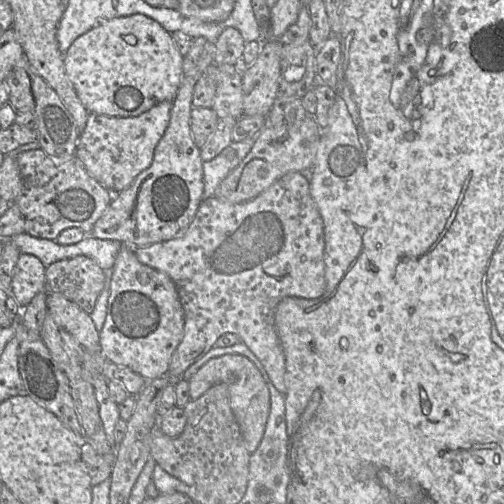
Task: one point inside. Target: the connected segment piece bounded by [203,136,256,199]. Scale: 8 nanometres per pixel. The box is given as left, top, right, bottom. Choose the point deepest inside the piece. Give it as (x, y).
(215, 170)

